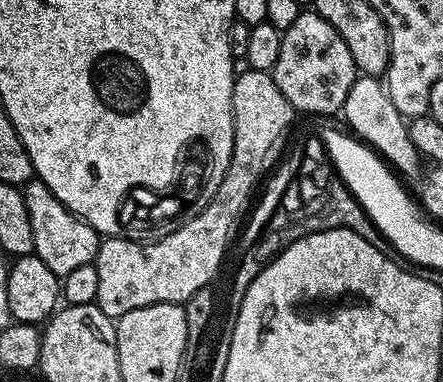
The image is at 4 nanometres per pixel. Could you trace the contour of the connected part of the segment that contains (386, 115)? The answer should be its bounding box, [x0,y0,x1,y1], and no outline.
[342,76,421,174]

